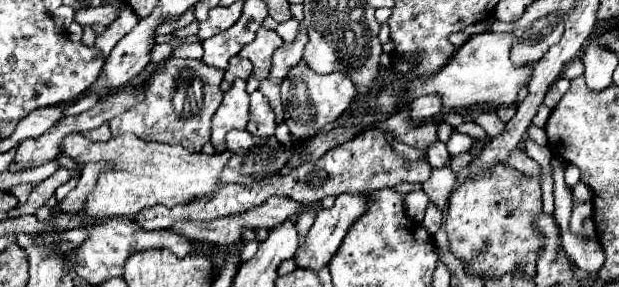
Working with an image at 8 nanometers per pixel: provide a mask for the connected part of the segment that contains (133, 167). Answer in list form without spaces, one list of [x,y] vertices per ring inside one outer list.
[[[80,133],[70,135],[62,143],[62,153],[72,157],[78,165],[86,165],[90,161],[112,161],[114,169],[100,173],[94,193],[88,197],[84,205],[84,213],[90,217],[106,219],[106,217],[134,217],[144,207],[164,205],[176,207],[186,205],[188,201],[208,199],[216,189],[220,189],[220,173],[230,161],[232,153],[188,153],[188,149],[180,145],[164,145],[164,143],[148,143],[138,139],[136,135],[120,135],[112,137],[106,143],[92,141]]]

